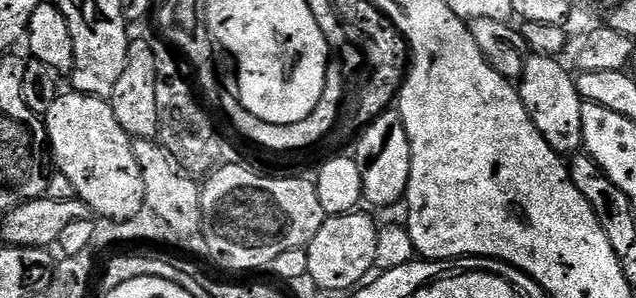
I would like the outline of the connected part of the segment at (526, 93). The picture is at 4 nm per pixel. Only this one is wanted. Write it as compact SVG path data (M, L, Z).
M527 56L526 66L516 88L536 131L559 155L574 155L583 148L582 106L575 74L558 57Z

